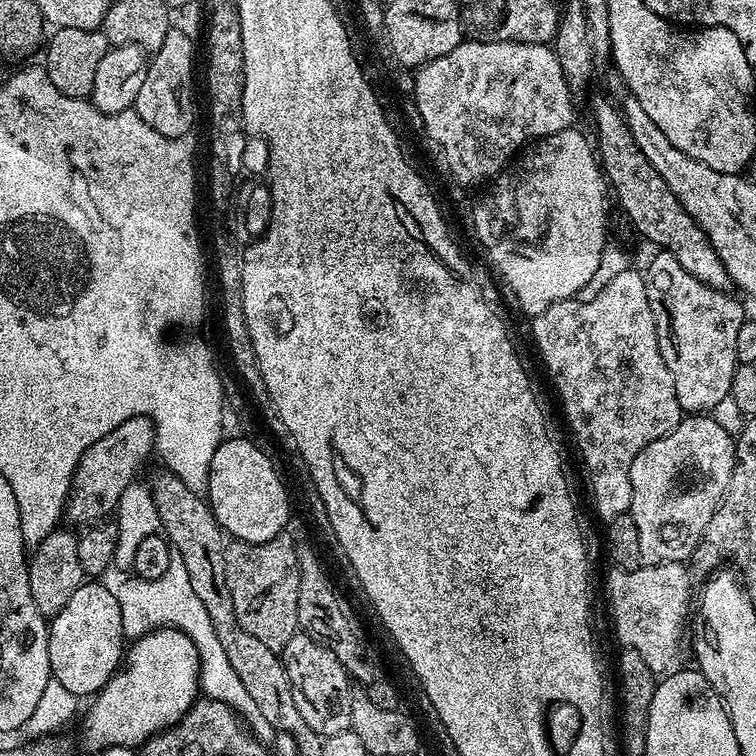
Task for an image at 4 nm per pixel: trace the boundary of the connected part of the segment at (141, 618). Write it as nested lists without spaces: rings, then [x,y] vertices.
[[[173,555],[172,566],[156,579],[138,579],[130,576],[116,591],[118,604],[121,607],[122,626],[125,637],[136,639],[152,632],[156,628],[176,628],[186,634],[192,642],[199,656],[200,687],[203,695],[210,700],[226,702],[242,717],[245,725],[262,743],[273,745],[276,741],[276,729],[259,713],[254,698],[246,693],[246,686],[235,673],[222,645],[219,644],[218,634],[215,633],[214,624],[210,621],[203,603],[199,601],[194,586],[190,583],[190,576],[186,568],[182,567],[182,558]]]

